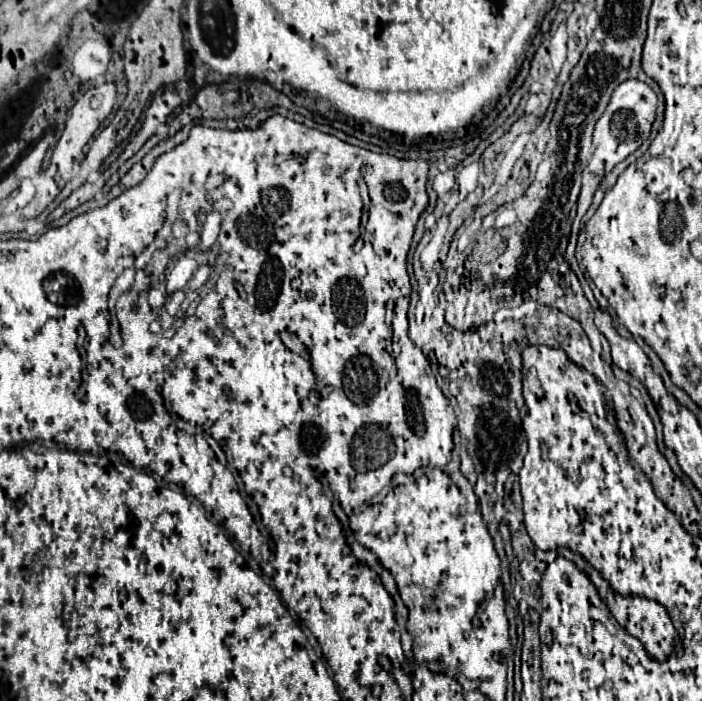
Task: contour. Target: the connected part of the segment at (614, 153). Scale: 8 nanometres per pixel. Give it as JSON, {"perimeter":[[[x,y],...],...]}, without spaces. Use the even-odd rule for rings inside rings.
{"perimeter":[[[627,79],[623,81],[611,95],[611,101],[605,109],[605,113],[599,117],[595,131],[593,131],[593,155],[589,165],[583,171],[583,187],[581,187],[581,197],[579,197],[579,207],[577,207],[577,217],[575,217],[575,231],[579,229],[579,221],[585,215],[585,211],[591,205],[593,193],[599,187],[601,179],[619,163],[623,161],[629,153],[641,147],[641,143],[649,137],[653,119],[655,119],[655,107],[657,107],[657,95],[655,91],[639,81],[639,79]]]}

